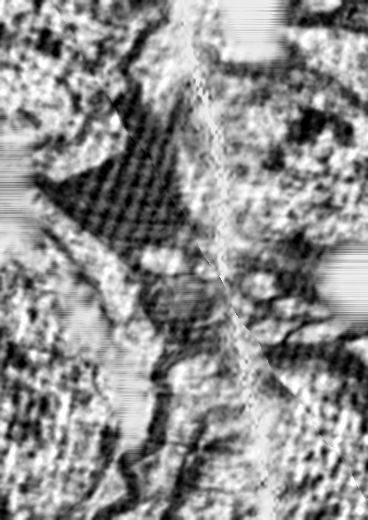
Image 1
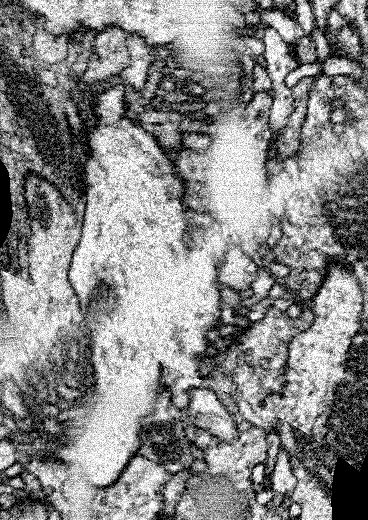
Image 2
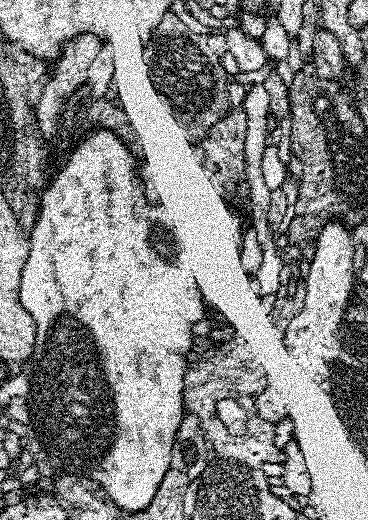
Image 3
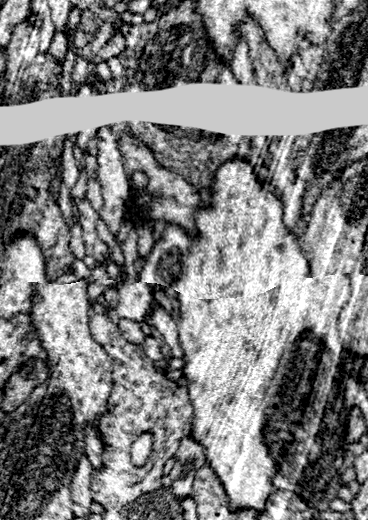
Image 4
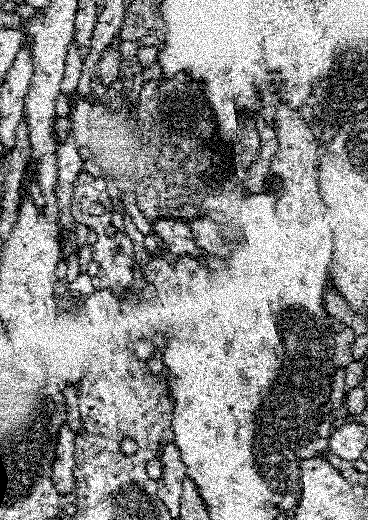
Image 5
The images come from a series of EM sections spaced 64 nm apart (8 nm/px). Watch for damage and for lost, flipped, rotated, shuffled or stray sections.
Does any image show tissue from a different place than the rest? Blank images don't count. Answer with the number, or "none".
1

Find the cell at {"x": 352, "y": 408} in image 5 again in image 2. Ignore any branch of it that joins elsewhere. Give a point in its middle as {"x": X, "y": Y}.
{"x": 5, "y": 456}

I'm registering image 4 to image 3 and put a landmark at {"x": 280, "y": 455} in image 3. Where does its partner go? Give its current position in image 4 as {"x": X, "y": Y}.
{"x": 99, "y": 489}

